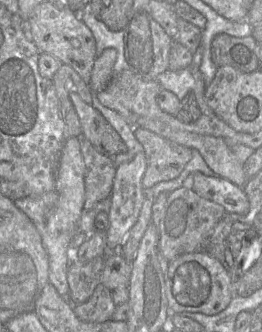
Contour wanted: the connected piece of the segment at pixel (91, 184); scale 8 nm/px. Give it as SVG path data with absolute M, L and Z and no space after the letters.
M82 134L77 139L85 164L84 209L92 210L99 202L110 198L116 166L112 159L99 153Z

